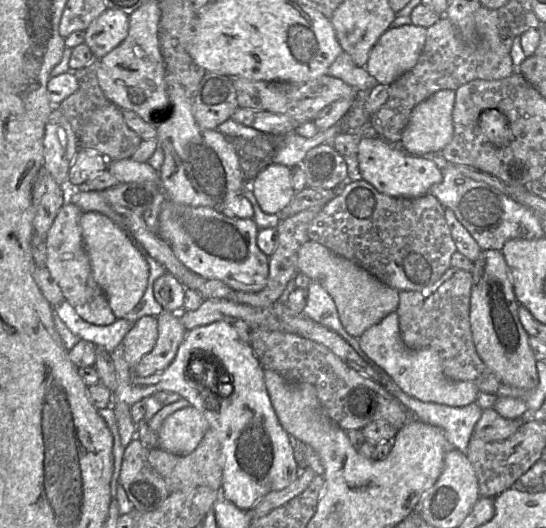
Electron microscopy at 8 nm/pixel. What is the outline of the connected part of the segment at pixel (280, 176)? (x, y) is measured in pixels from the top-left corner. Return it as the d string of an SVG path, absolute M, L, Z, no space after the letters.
M272 163L251 182L252 190L263 212L280 213L294 197L291 167Z

